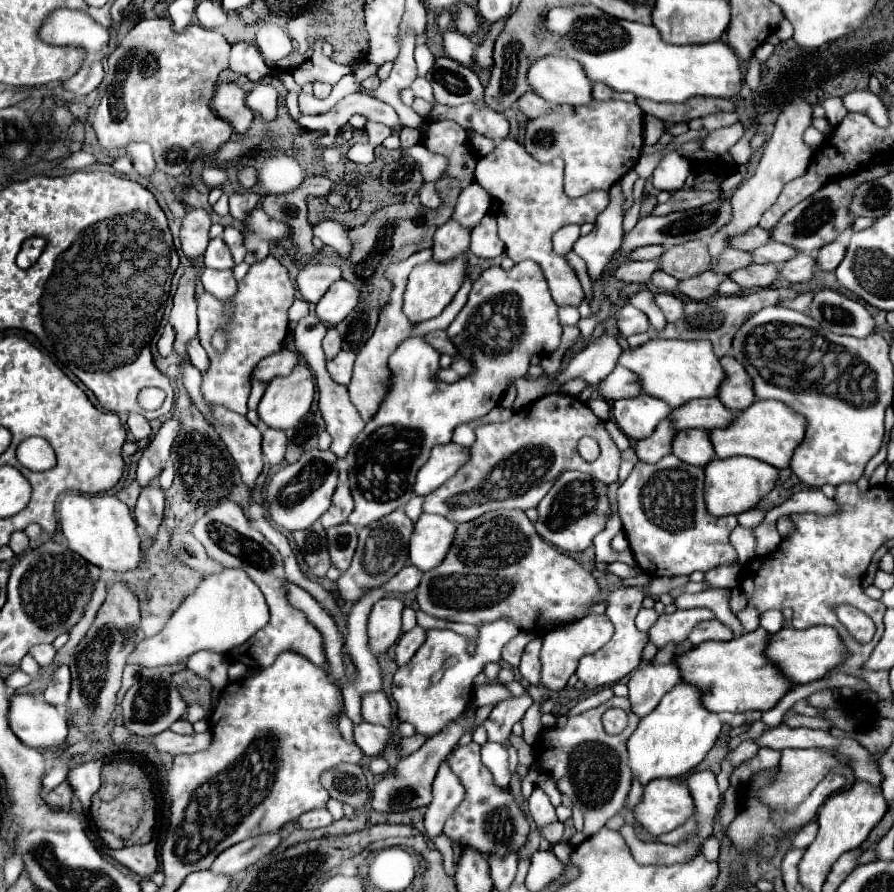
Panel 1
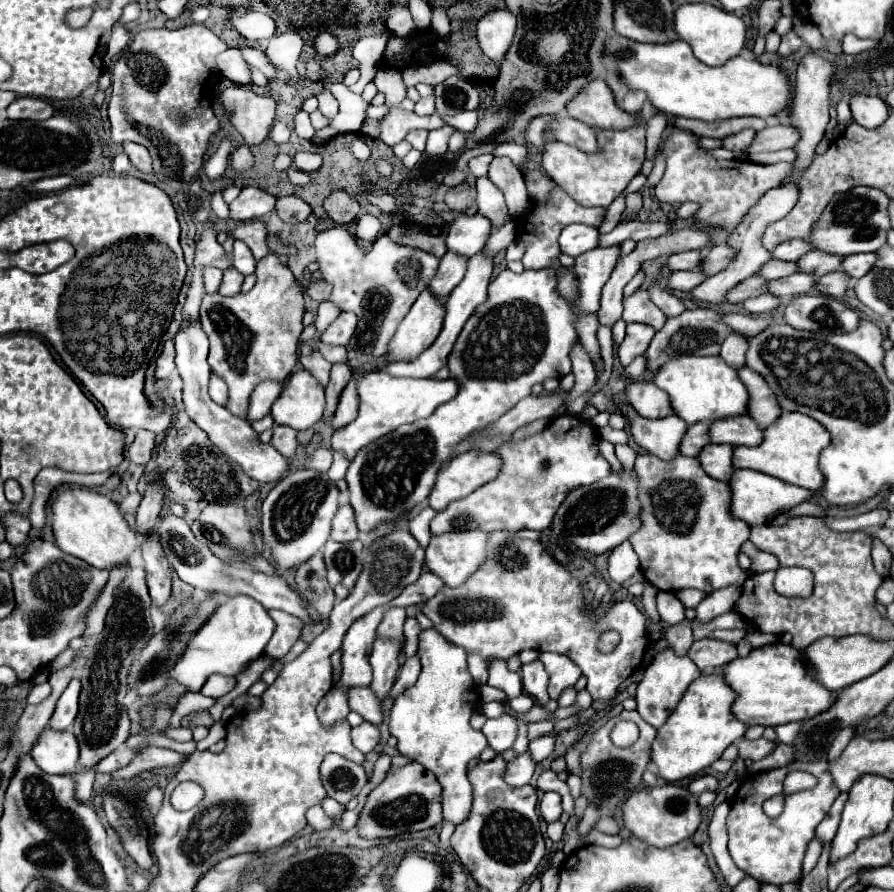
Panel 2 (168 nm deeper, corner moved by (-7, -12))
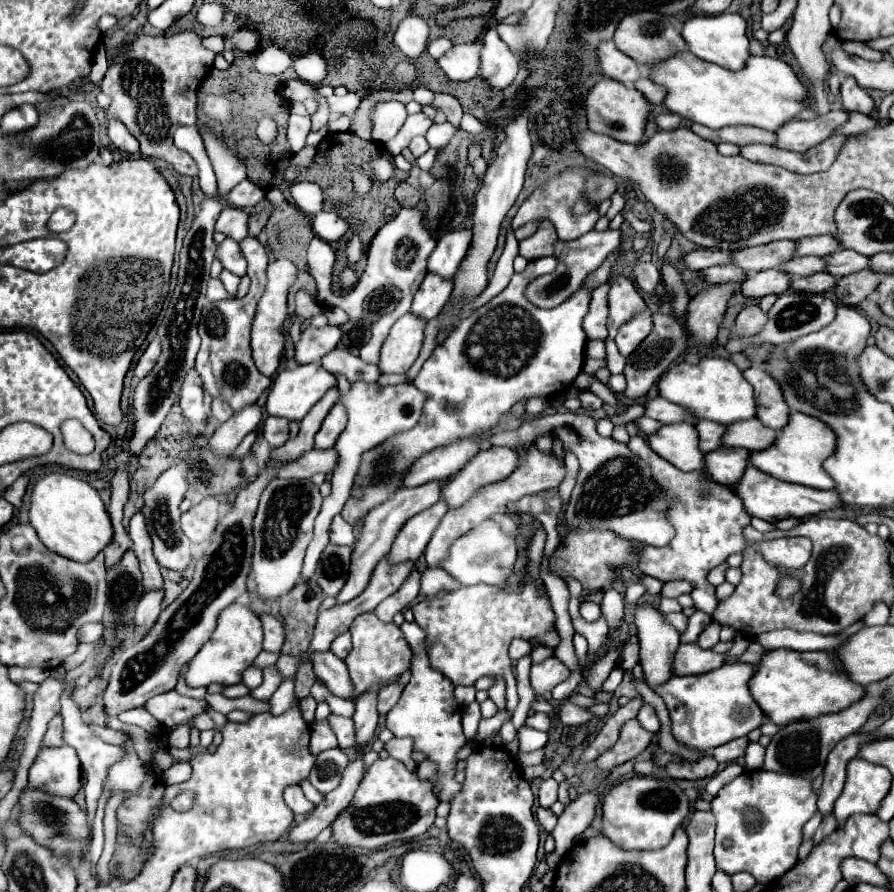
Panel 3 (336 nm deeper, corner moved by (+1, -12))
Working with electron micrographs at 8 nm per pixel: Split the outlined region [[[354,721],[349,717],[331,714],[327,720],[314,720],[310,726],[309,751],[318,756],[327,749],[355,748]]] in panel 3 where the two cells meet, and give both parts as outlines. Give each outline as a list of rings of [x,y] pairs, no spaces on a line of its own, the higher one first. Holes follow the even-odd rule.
[[[331,714],[327,717],[329,728],[336,734],[339,749],[355,748],[356,735],[354,730],[354,721],[349,717]]]
[[[314,720],[310,726],[309,751],[318,756],[327,749],[339,748],[336,734],[329,728],[328,720]]]

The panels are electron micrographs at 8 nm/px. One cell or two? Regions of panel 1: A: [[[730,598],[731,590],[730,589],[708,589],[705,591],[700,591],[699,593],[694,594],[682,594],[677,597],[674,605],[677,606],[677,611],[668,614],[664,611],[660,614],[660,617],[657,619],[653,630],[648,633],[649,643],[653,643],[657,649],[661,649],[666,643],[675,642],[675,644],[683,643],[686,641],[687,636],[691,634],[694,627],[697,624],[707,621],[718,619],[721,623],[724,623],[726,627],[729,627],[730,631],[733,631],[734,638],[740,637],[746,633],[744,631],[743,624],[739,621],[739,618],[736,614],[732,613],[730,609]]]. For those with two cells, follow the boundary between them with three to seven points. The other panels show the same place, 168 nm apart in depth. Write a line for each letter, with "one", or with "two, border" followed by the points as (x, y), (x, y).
A: two, border (677, 609), (704, 606), (716, 618)

